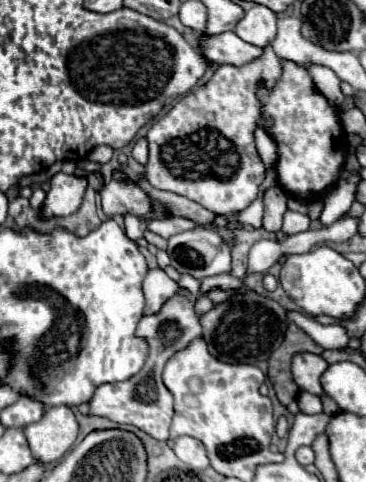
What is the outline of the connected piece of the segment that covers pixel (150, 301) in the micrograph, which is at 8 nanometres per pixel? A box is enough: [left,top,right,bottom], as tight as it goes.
[143,268,179,314]

